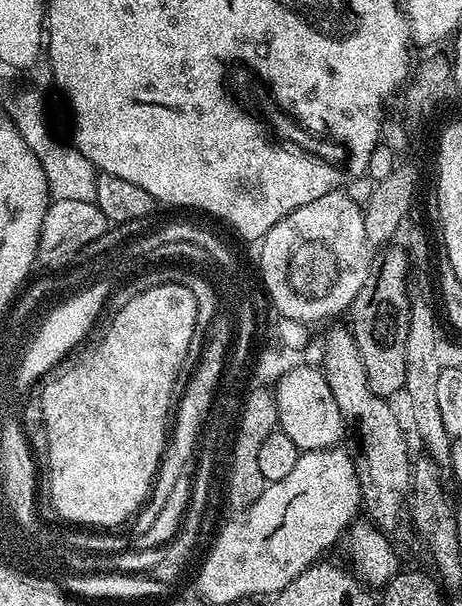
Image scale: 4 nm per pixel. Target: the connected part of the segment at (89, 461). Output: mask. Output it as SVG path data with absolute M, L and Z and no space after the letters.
M159 285L143 291L139 296L131 299L131 308L125 309L125 314L117 317L115 332L110 334L107 347L102 347L101 354L93 357L92 363L86 363L74 373L69 373L68 379L62 379L57 387L46 392L46 416L44 429L49 432L49 445L51 447L51 463L47 467L49 473L49 497L55 505L52 512L66 523L77 527L117 527L125 520L132 518L145 504L149 490L153 487L153 479L157 475L158 455L157 449L163 444L163 426L165 420L171 416L168 403L171 400L175 377L183 364L181 353L187 355L185 345L189 345L189 329L193 329L193 297L185 293L183 285Z

